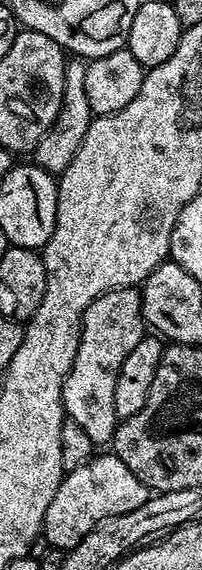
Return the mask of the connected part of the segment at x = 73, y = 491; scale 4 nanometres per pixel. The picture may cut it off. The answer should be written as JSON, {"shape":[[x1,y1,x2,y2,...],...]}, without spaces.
{"shape":[[97,454,89,459,86,465,67,472,58,485,58,493,54,493,54,501,50,501,50,509,44,514,43,538,50,541,52,547,57,547,65,553,72,550,98,525,98,521,106,521,106,517,118,517,122,513,130,513,138,509,150,497,150,492,130,469,115,455]]}

